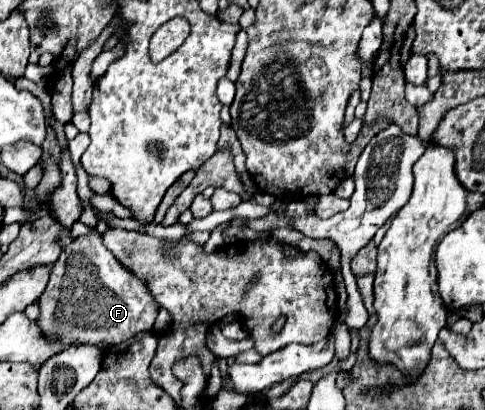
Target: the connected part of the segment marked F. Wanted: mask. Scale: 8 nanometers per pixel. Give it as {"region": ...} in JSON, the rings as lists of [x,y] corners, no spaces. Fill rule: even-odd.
{"region":[[[96,229],[76,237],[62,249],[38,305],[42,331],[46,331],[46,335],[66,335],[70,345],[122,343],[140,331],[150,331],[158,313],[158,303],[154,303],[150,291],[114,259]]]}

